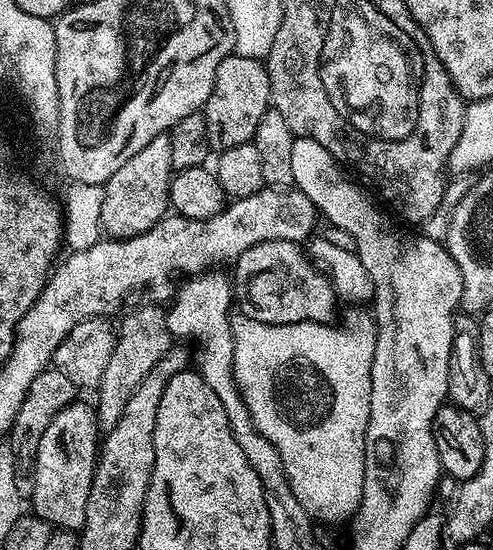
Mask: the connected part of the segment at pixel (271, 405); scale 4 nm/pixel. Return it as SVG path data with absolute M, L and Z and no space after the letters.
M354 306L353 312L345 319L345 327L337 327L333 323L292 323L291 325L267 325L253 323L244 317L233 319L233 340L235 353L233 354L233 376L241 390L243 401L263 437L279 449L279 457L283 461L283 469L287 473L287 481L291 485L291 493L299 497L299 505L307 509L310 516L318 517L325 523L333 523L341 515L352 514L361 504L363 497L363 477L365 476L365 434L367 421L371 413L371 361L375 357L375 341L377 340L377 325L364 306Z

